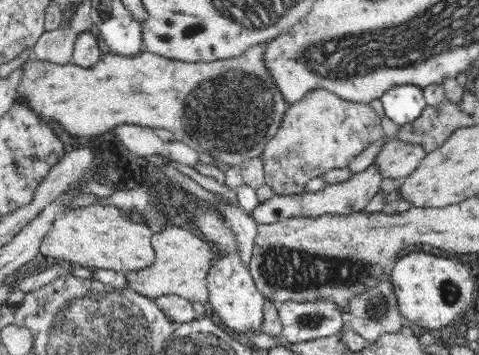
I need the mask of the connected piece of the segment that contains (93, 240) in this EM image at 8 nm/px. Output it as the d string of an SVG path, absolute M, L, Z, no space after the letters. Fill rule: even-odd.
M88 205L68 209L62 216L52 222L49 231L39 246L39 260L50 263L88 266L91 269L114 270L115 272L128 272L140 270L152 264L154 251L152 251L152 229L148 225L133 224L125 217L125 212L112 205Z

